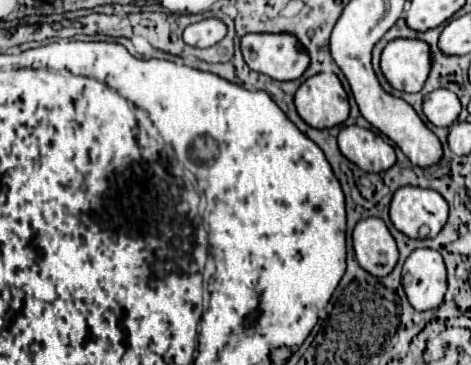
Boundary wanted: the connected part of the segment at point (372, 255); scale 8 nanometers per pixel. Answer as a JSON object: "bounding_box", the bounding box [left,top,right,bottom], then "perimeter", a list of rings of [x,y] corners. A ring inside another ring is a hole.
{"bounding_box":[353,219,399,277],"perimeter":[[[361,219],[353,231],[353,247],[359,265],[375,277],[389,275],[397,265],[399,251],[383,219]]]}

